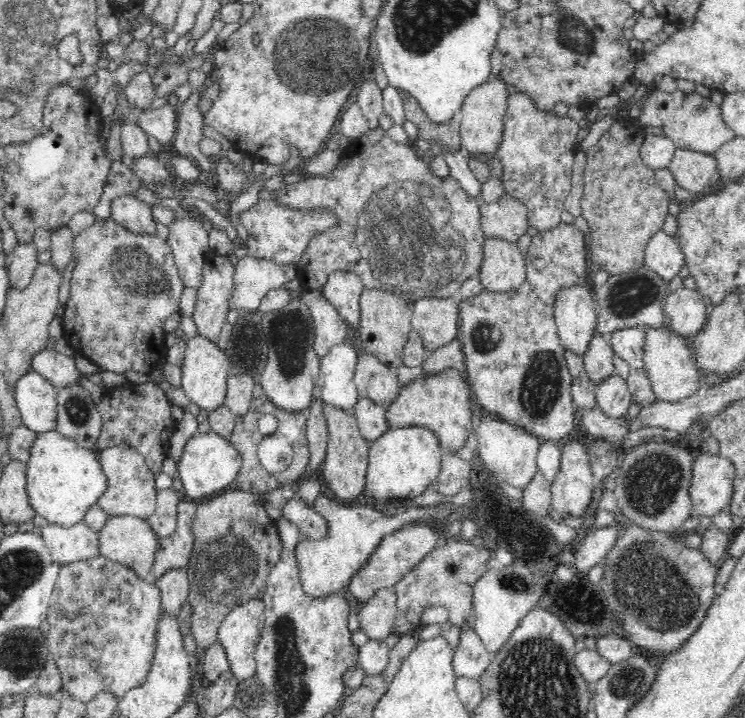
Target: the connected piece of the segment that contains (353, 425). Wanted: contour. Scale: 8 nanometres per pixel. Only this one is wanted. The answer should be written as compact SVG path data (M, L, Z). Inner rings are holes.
M325 404L323 412L328 423L328 438L322 474L338 499L352 501L362 496L365 491L370 442L361 436L357 419L350 410L345 411Z

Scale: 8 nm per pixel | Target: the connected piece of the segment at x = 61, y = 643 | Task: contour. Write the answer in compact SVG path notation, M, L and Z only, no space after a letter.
M101 555L99 557L90 558L87 561L70 562L61 565L48 607L44 632L48 634L47 648L48 652L50 652L49 656L52 658L52 650L54 650L54 661L56 661L58 665L60 673L62 673L62 686L64 686L65 690L68 690L75 698L80 699L80 701L86 702L88 699L94 698L94 694L98 694L100 690L112 692L117 699L121 699L122 696L126 694L126 690L130 690L131 687L139 685L147 675L153 657L156 623L162 612L160 597L158 587L151 579L139 577L135 571L129 567L116 563Z

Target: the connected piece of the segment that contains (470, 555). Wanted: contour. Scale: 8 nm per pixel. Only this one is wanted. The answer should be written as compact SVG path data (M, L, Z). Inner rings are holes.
M451 538L445 545L432 549L414 569L395 584L398 597L398 614L395 618L395 633L405 636L418 626L422 610L441 604L449 609L449 618L460 627L466 624L472 610L471 590L477 578L486 574L491 559L490 551L478 548L461 538Z

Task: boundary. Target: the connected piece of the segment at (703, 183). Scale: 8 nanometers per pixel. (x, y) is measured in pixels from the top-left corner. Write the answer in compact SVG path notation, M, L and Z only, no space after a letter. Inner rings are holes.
M676 147L668 167L674 175L676 184L688 190L692 197L704 195L704 192L710 193L710 189L716 186L722 178L719 176L717 162L713 155L700 151Z

